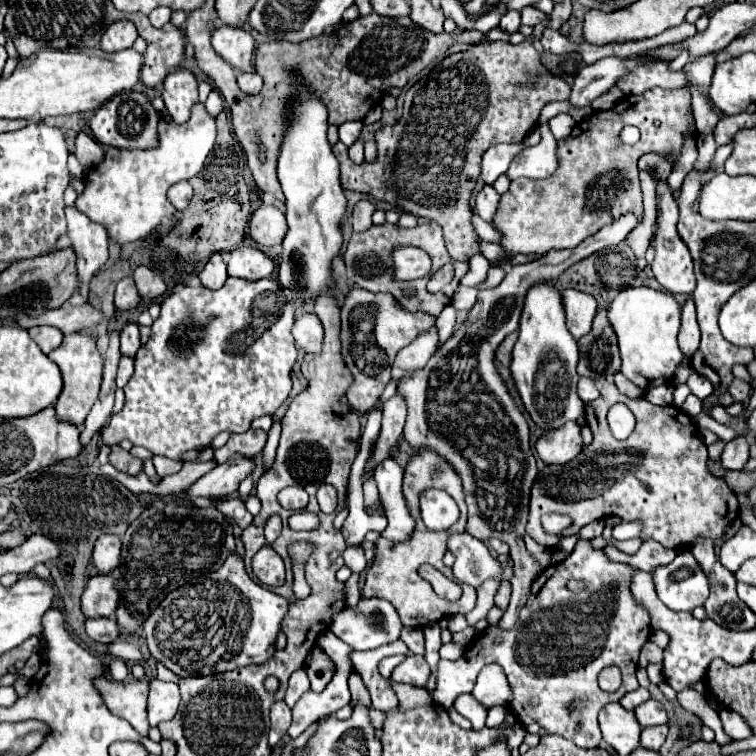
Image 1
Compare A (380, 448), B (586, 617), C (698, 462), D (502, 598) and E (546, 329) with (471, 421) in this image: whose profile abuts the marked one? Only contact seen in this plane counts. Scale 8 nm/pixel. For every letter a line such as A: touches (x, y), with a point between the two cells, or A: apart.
A: touches (406, 412)
B: touches (521, 608)
C: touches (529, 503)
D: touches (510, 596)
E: touches (525, 299)

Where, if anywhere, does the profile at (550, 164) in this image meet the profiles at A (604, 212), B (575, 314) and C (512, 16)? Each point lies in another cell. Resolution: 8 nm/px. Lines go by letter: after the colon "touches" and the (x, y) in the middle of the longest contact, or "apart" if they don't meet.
A: touches (548, 175)
B: apart
C: apart

